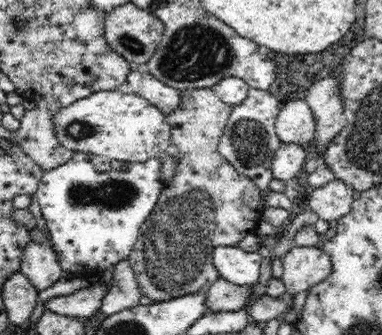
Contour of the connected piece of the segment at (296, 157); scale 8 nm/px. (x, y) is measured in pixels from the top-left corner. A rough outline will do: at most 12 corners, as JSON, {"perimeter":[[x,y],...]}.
{"perimeter":[[280,143],[272,176],[287,181],[303,175],[303,145]]}

